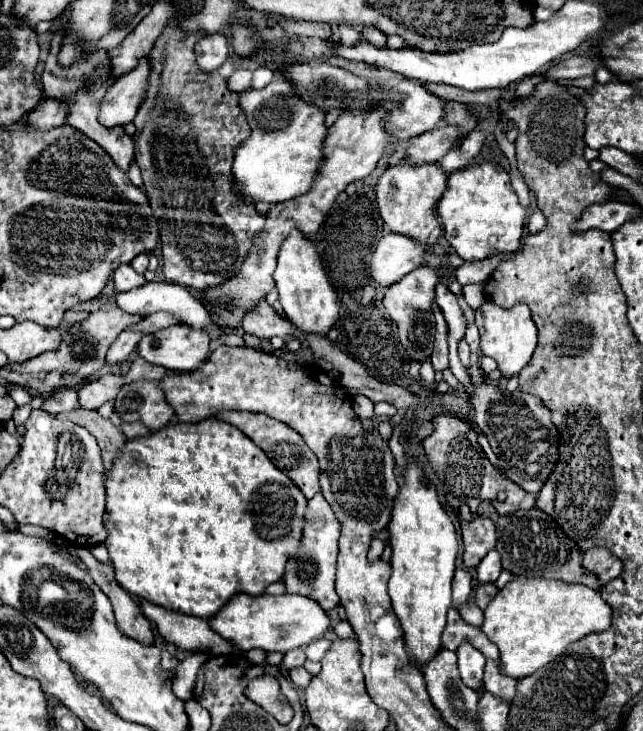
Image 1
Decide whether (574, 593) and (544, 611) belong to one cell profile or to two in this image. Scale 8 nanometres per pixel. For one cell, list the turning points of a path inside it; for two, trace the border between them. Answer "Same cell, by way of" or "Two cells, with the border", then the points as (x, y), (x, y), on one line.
Same cell, by way of (552, 600)

